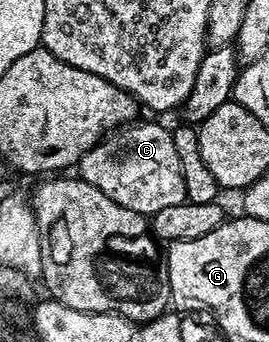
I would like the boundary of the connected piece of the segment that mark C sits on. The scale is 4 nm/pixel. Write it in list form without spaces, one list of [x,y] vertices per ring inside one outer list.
[[[136,121],[102,139],[89,153],[85,153],[77,164],[78,174],[89,185],[101,189],[105,197],[133,209],[137,214],[150,217],[169,205],[181,205],[187,202],[185,177],[181,173],[181,161],[177,161],[177,149],[173,145],[173,134],[159,123]]]

